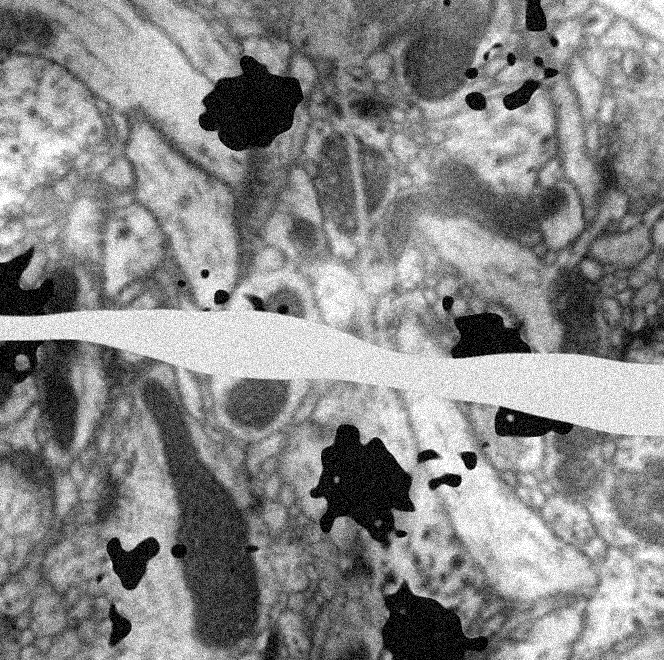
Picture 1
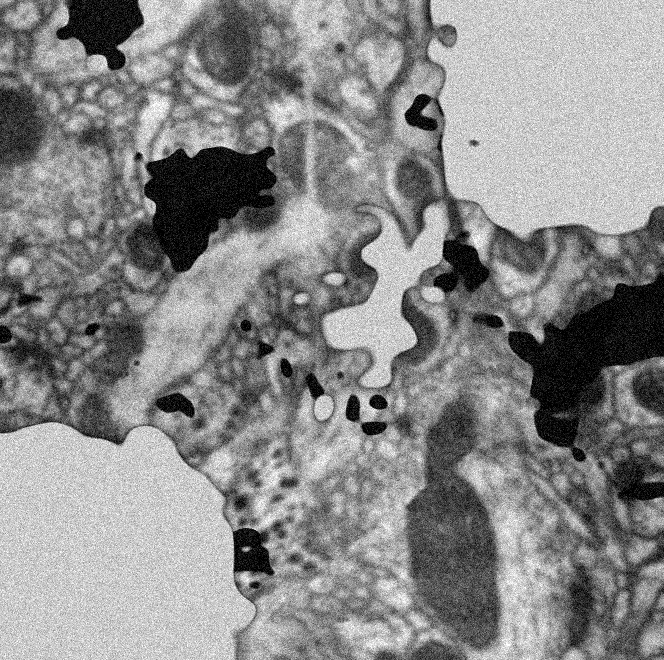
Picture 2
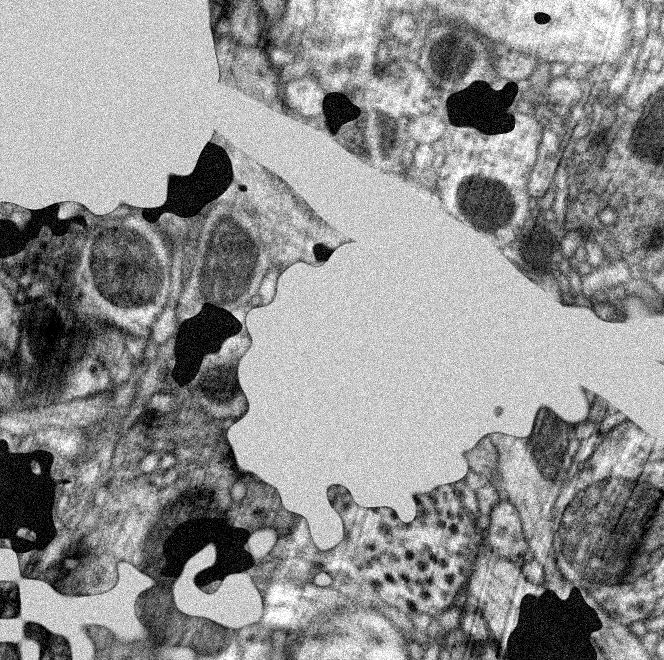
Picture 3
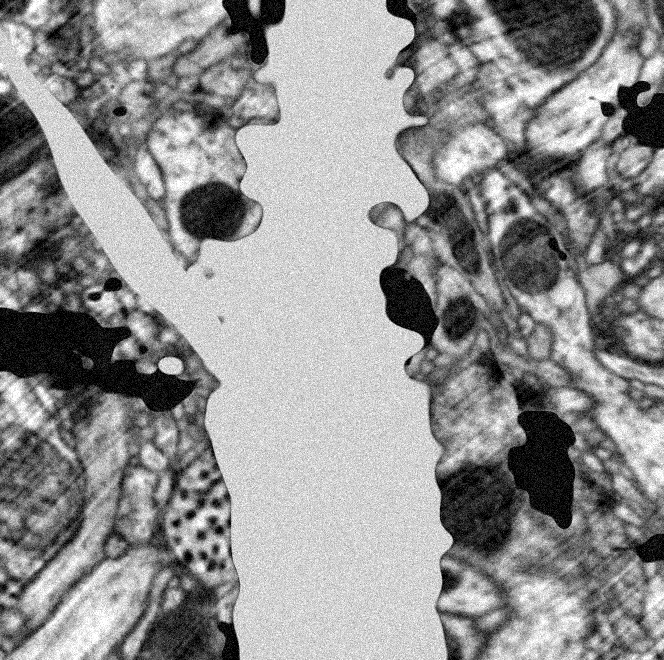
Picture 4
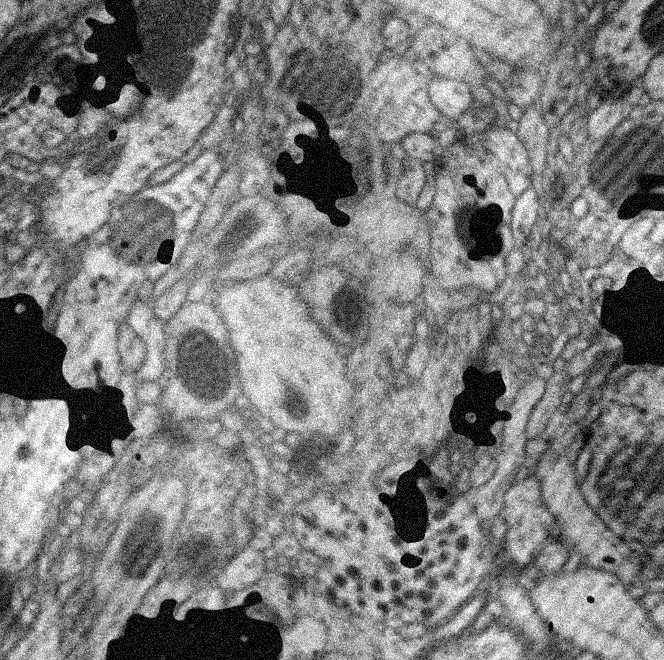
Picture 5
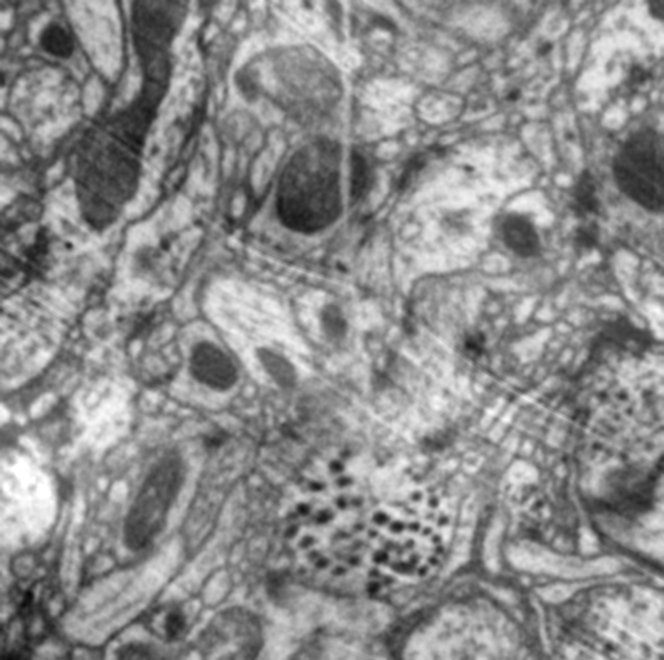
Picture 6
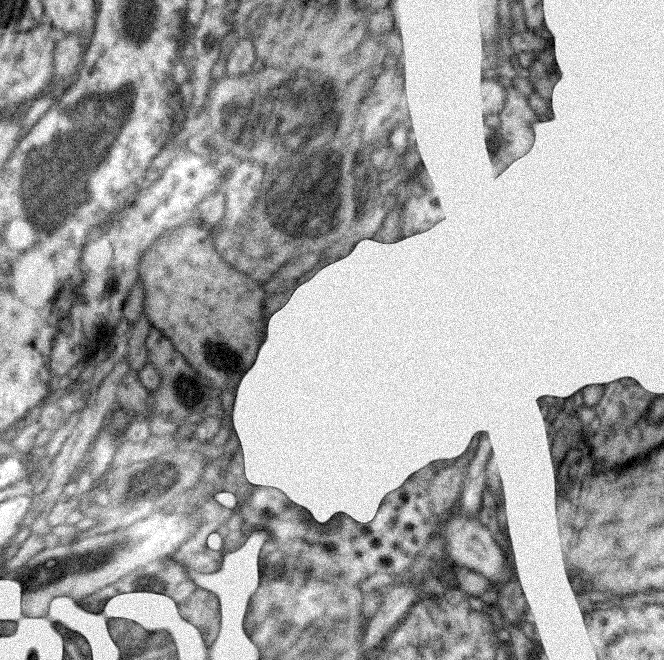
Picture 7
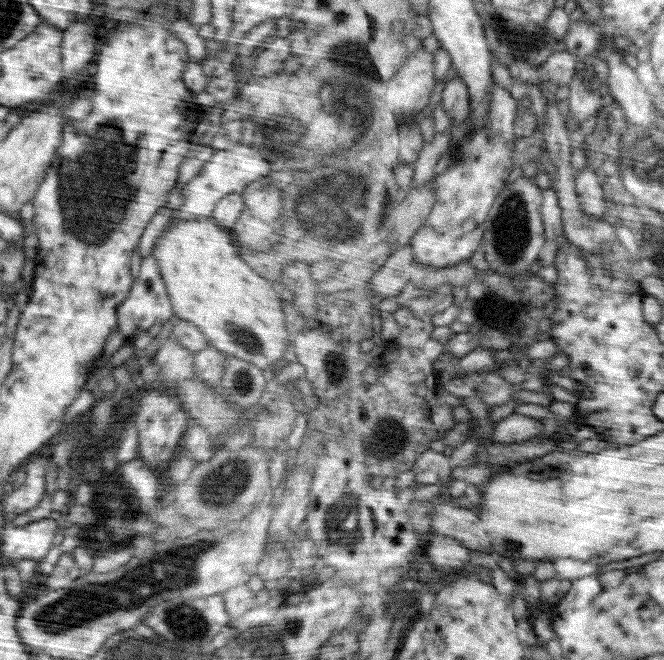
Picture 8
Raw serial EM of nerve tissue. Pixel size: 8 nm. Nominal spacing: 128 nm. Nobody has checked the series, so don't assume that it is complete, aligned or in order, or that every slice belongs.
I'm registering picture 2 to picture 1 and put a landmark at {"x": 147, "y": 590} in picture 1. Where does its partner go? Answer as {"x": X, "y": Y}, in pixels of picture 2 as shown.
{"x": 517, "y": 557}

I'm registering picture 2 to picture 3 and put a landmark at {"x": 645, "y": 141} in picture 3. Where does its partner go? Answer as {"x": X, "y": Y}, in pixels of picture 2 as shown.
{"x": 49, "y": 144}

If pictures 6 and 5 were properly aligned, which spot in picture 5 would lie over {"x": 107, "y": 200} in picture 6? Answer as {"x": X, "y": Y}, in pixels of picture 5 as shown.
{"x": 101, "y": 184}

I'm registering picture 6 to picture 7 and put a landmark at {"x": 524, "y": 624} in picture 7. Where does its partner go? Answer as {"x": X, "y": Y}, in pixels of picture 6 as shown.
{"x": 548, "y": 605}

